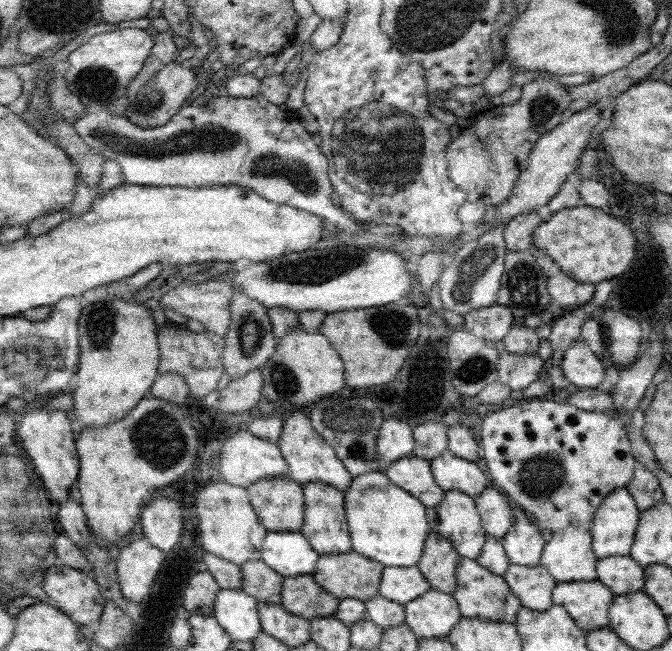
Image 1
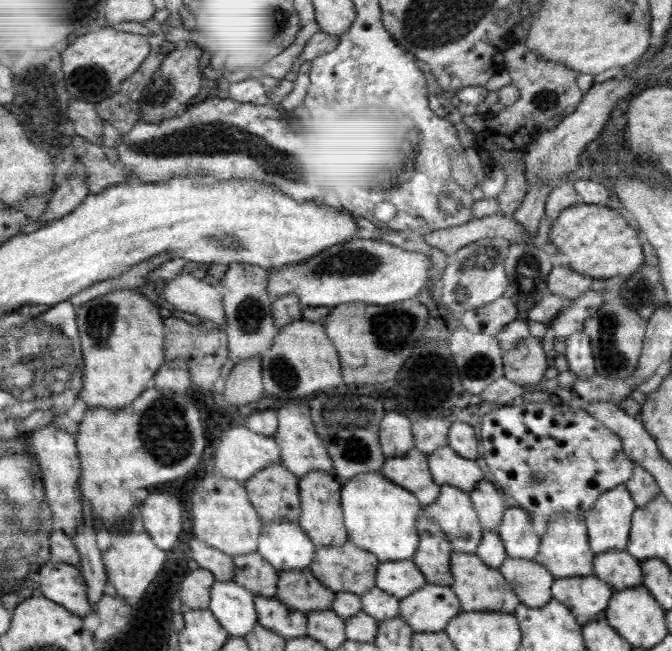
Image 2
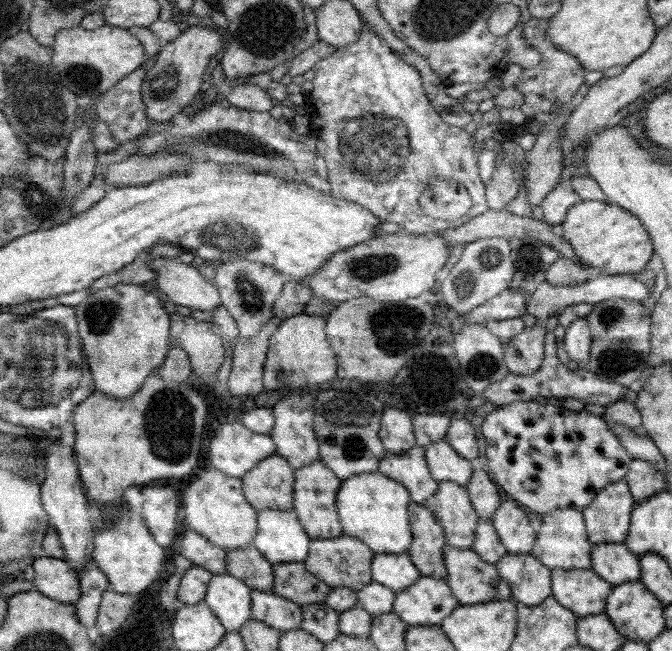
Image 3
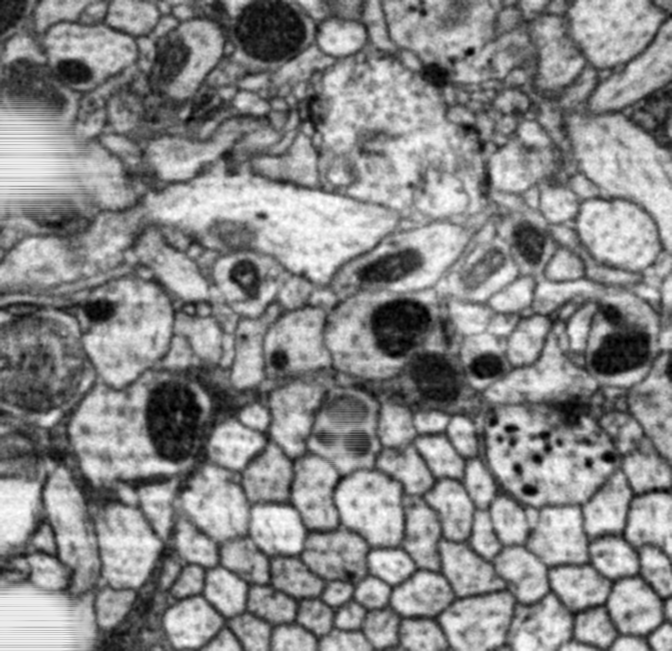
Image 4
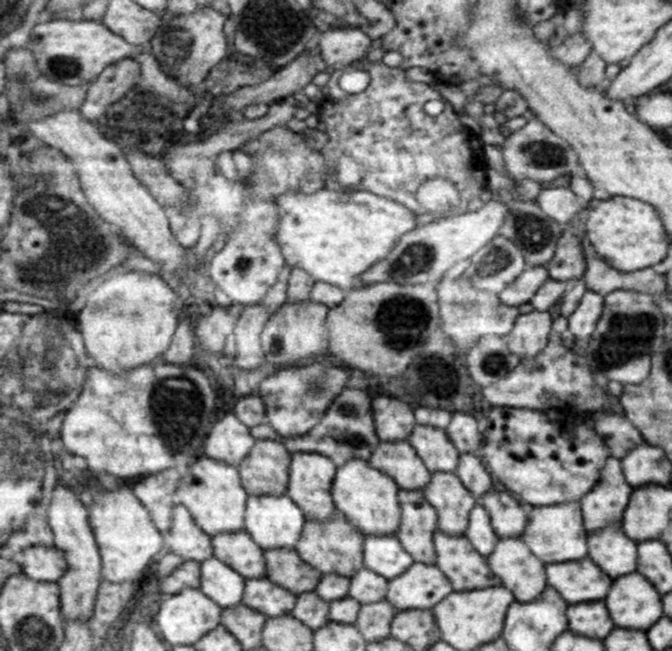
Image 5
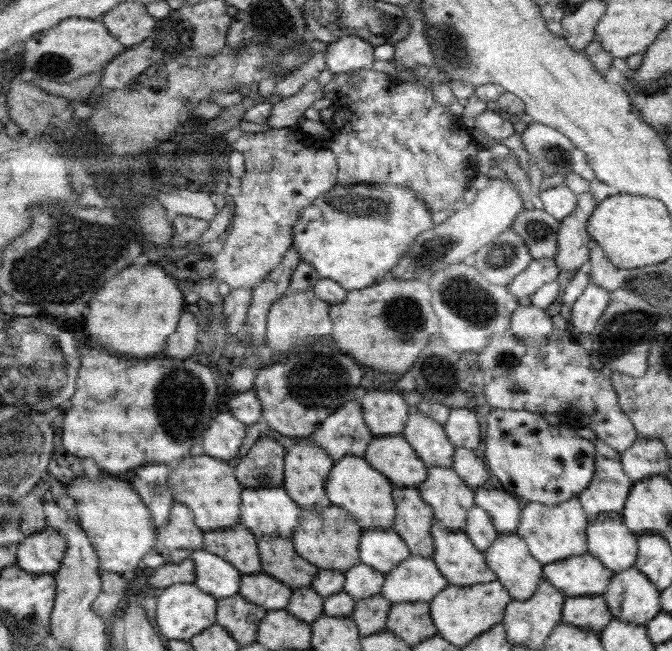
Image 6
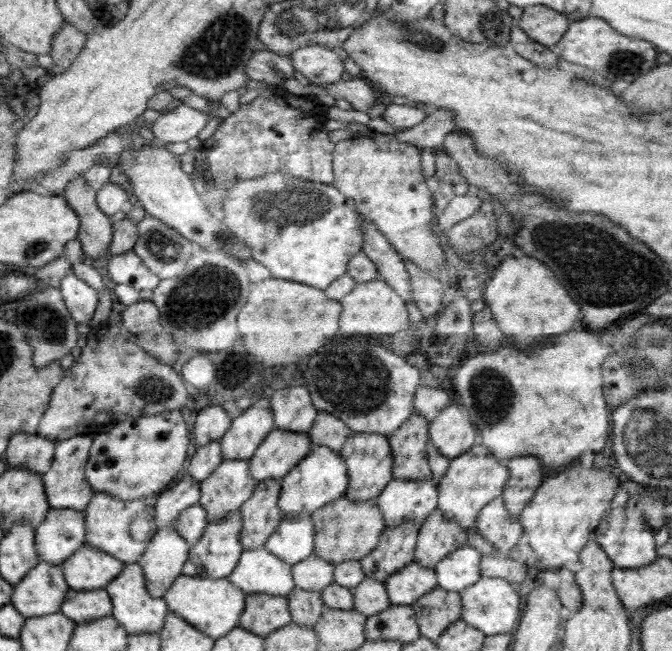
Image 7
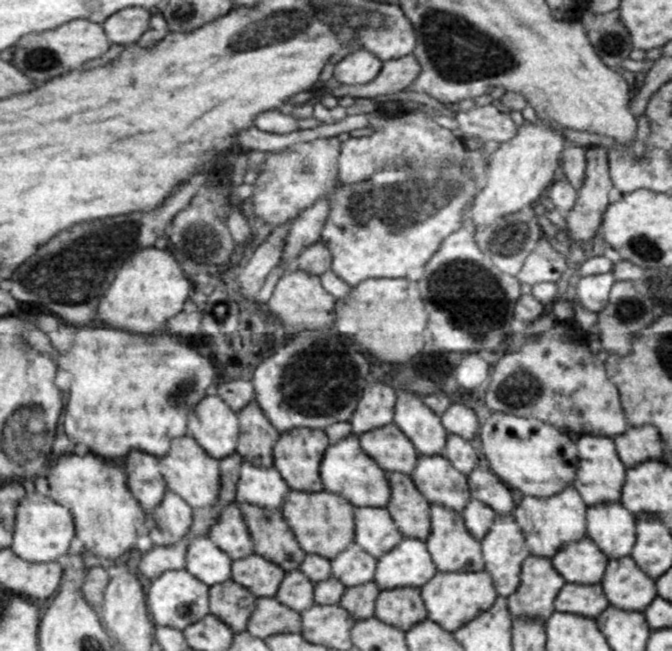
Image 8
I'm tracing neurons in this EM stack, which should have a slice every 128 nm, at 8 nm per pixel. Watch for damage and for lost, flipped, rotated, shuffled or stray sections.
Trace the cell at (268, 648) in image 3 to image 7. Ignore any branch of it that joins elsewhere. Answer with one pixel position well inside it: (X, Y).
(434, 611)

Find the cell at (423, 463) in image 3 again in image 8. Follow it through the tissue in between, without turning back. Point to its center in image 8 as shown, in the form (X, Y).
(390, 447)

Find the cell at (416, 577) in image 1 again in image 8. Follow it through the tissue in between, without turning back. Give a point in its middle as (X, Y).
(376, 532)

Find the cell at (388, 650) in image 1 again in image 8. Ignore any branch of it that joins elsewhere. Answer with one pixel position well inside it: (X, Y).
(361, 602)

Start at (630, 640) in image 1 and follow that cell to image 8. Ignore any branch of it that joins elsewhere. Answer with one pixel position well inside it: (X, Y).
(627, 588)

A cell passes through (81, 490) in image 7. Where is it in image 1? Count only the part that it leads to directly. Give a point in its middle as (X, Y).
(614, 535)

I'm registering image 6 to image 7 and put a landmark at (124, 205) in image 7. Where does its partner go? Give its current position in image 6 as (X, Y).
(547, 205)

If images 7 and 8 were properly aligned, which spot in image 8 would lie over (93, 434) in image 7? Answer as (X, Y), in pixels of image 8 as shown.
(578, 434)

